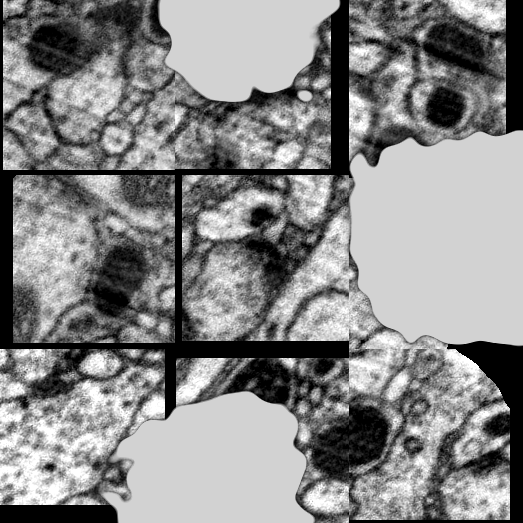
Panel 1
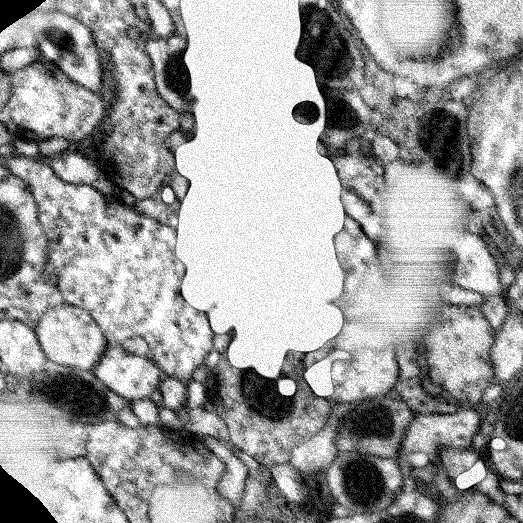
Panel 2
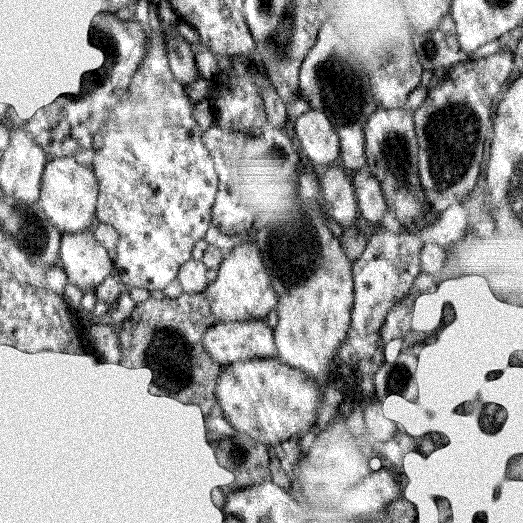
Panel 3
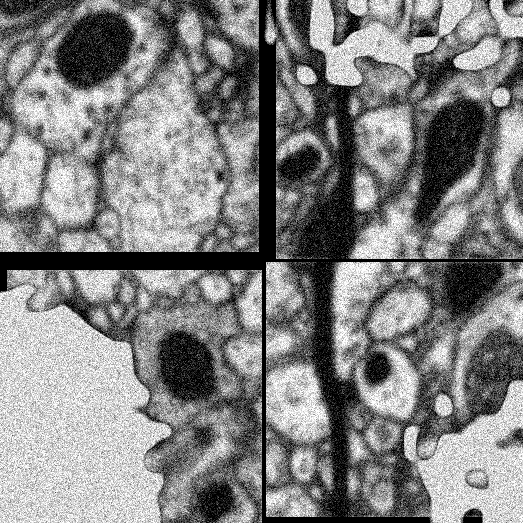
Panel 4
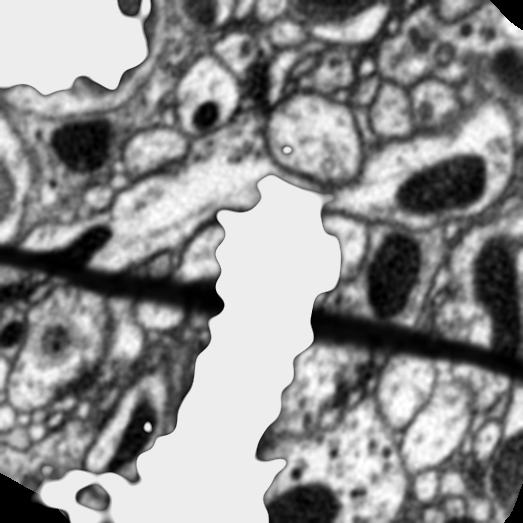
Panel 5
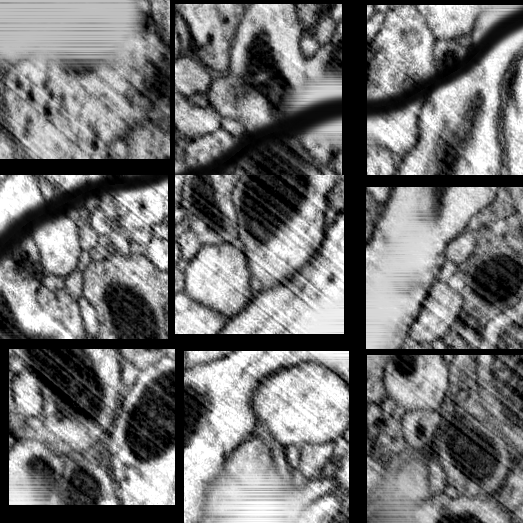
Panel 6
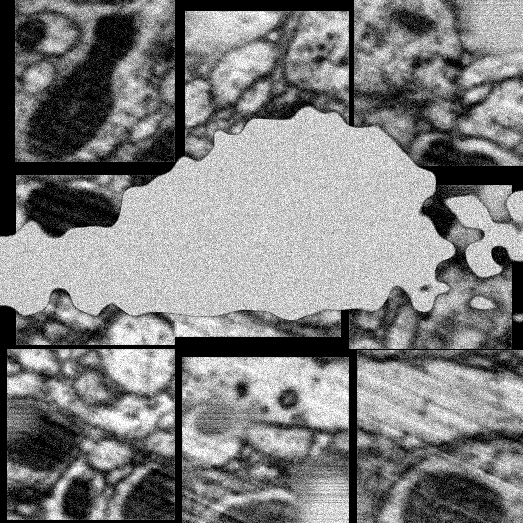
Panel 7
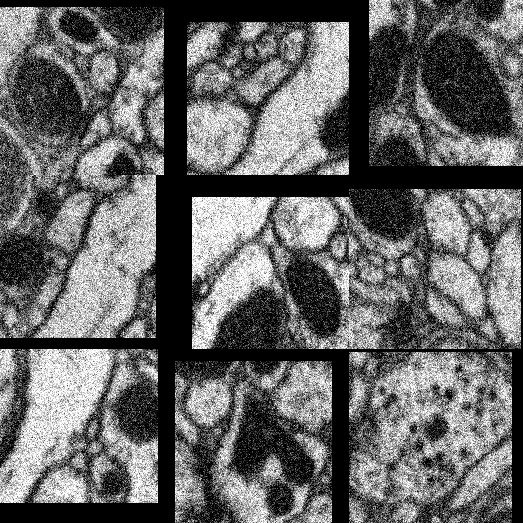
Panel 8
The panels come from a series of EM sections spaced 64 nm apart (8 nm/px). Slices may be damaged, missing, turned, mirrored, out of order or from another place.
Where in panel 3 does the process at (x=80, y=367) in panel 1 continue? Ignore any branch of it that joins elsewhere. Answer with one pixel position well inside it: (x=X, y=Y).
(x=181, y=57)

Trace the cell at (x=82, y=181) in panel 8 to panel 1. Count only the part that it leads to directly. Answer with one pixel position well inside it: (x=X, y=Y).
(x=247, y=210)

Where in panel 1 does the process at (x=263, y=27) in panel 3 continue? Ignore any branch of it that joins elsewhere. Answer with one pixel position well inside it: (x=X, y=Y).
(x=491, y=426)

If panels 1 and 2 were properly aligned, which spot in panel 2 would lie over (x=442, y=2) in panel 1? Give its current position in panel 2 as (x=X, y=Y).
(x=388, y=383)

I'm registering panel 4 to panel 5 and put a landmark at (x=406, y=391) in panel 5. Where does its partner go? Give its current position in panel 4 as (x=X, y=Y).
(x=63, y=194)

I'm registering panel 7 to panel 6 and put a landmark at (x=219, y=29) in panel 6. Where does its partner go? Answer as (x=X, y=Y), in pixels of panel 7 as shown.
(x=492, y=129)

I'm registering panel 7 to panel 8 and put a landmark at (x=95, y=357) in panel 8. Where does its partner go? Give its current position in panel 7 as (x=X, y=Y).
(x=420, y=378)

